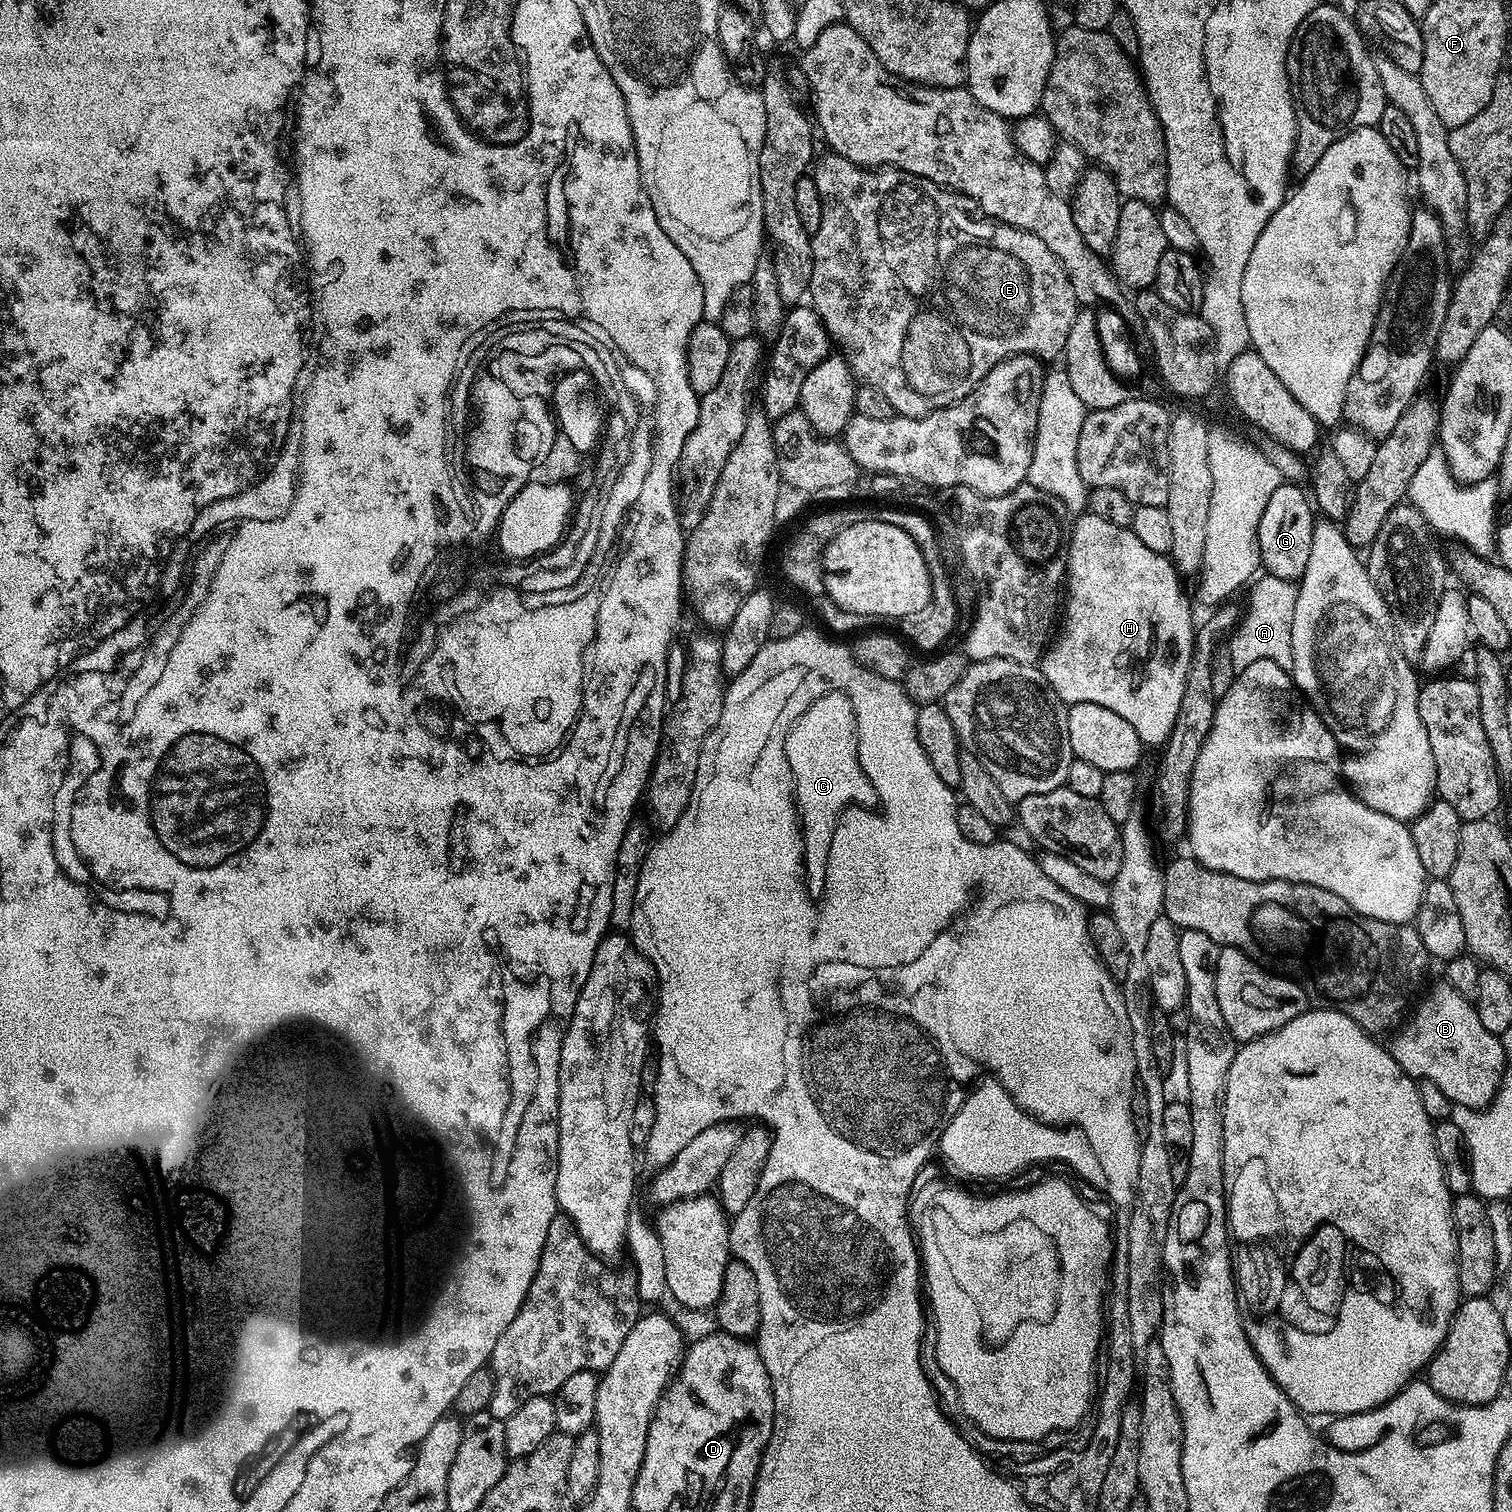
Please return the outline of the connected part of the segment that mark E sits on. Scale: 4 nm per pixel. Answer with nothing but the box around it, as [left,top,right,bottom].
[812,154,1078,416]

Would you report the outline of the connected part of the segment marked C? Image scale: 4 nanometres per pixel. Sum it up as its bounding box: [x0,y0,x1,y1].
[786,692,877,894]

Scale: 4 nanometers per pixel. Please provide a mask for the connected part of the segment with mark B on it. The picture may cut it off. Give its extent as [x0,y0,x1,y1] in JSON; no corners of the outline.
[1390,982,1504,1110]

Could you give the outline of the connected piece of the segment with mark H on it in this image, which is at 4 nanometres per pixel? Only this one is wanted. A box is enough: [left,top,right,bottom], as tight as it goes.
[1038,514,1194,745]

